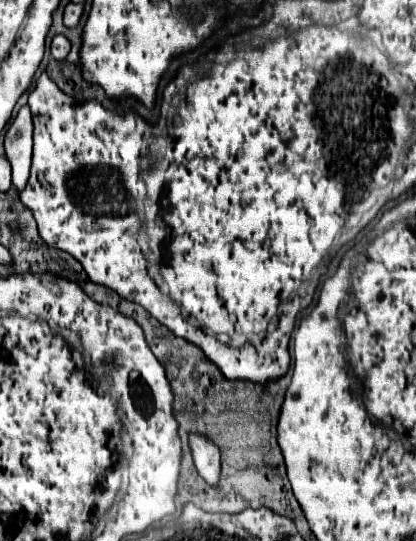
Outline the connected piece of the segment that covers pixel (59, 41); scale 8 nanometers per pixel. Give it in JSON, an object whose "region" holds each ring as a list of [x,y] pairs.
{"region":[[[56,35],[56,37],[52,39],[50,51],[52,51],[52,57],[54,57],[54,59],[66,59],[66,55],[70,53],[70,41],[68,41],[64,35]]]}

